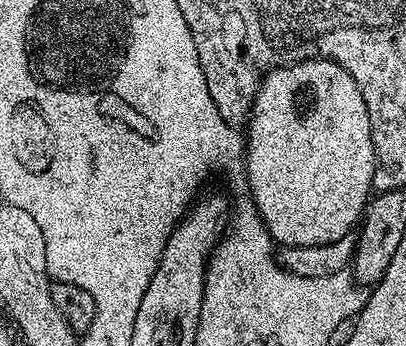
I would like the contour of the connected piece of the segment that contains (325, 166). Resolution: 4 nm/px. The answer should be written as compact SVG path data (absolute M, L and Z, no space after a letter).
M305 59L299 63L290 63L287 67L275 67L274 70L263 75L262 83L254 95L254 108L250 110L248 126L244 131L244 176L246 175L245 182L248 184L250 198L254 201L254 209L275 244L282 247L328 245L340 241L340 237L351 234L359 226L366 204L372 198L373 172L374 146L372 125L368 121L368 105L364 105L364 93L360 93L360 85L352 81L348 69L336 65L331 59Z

